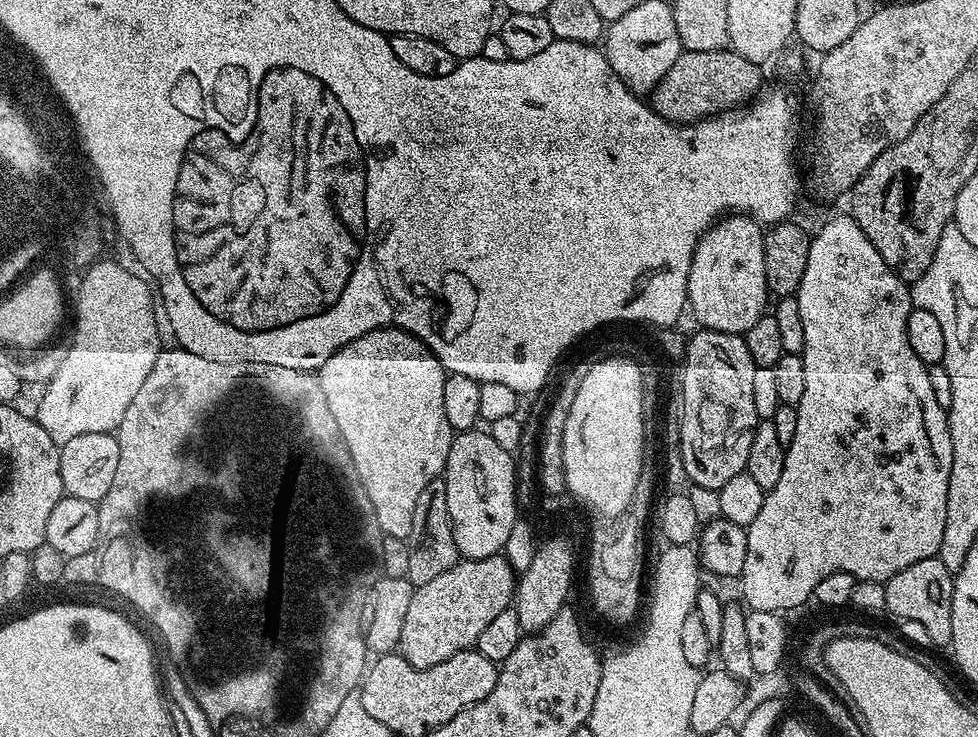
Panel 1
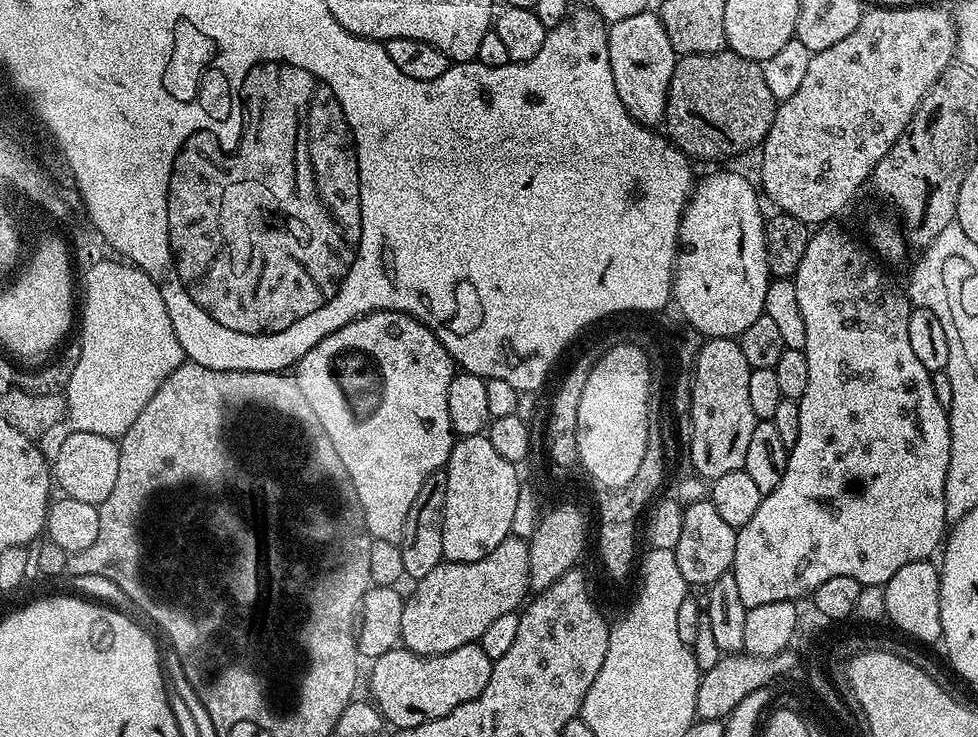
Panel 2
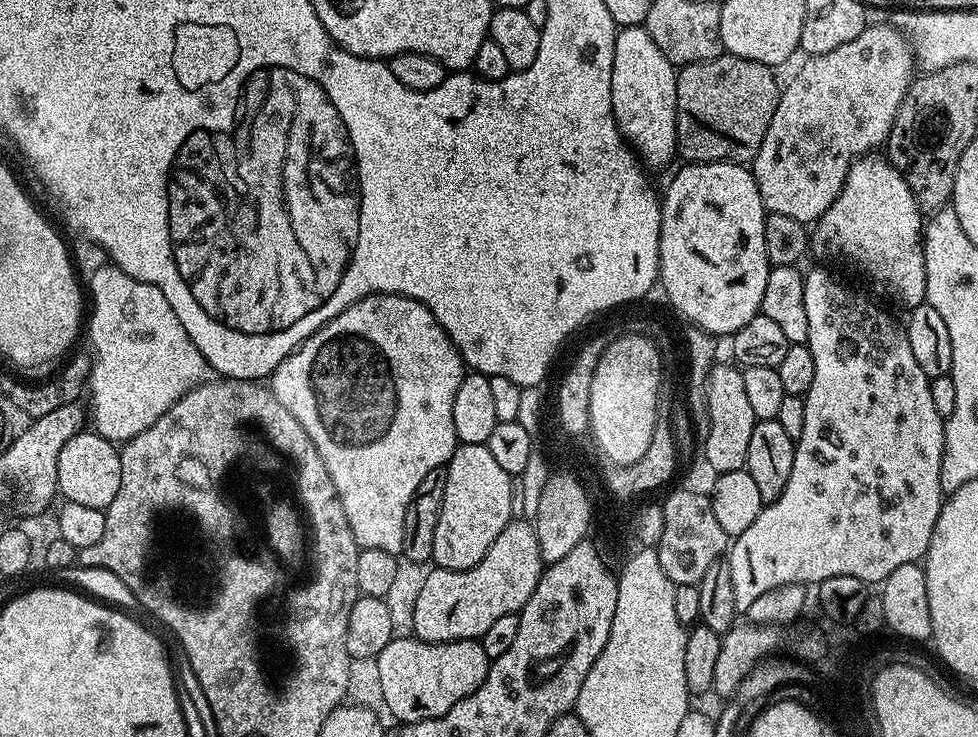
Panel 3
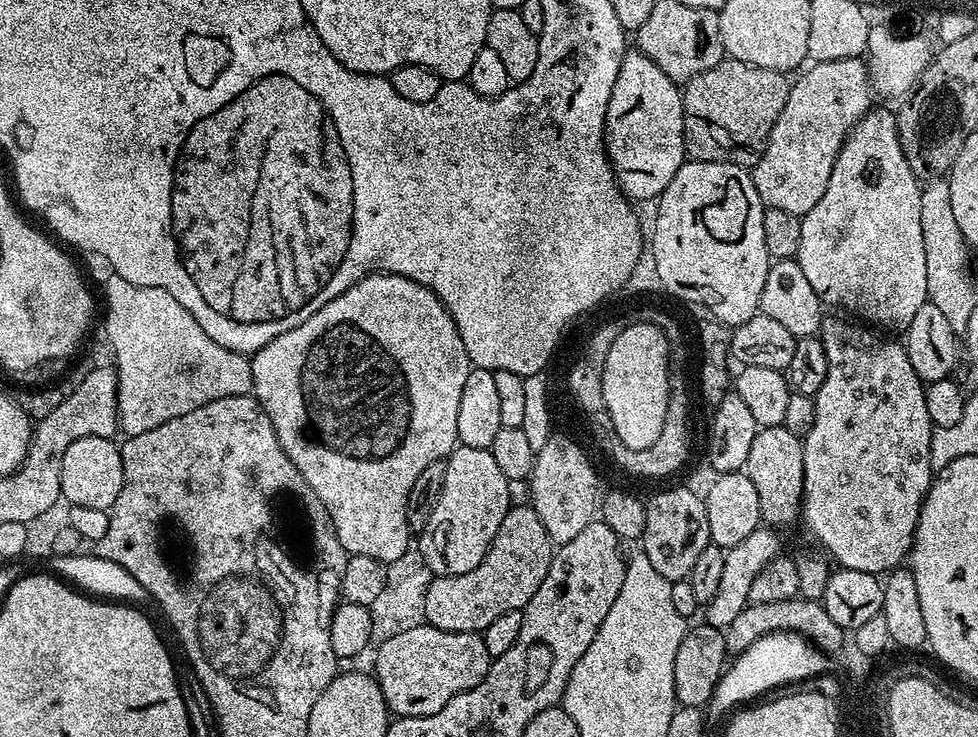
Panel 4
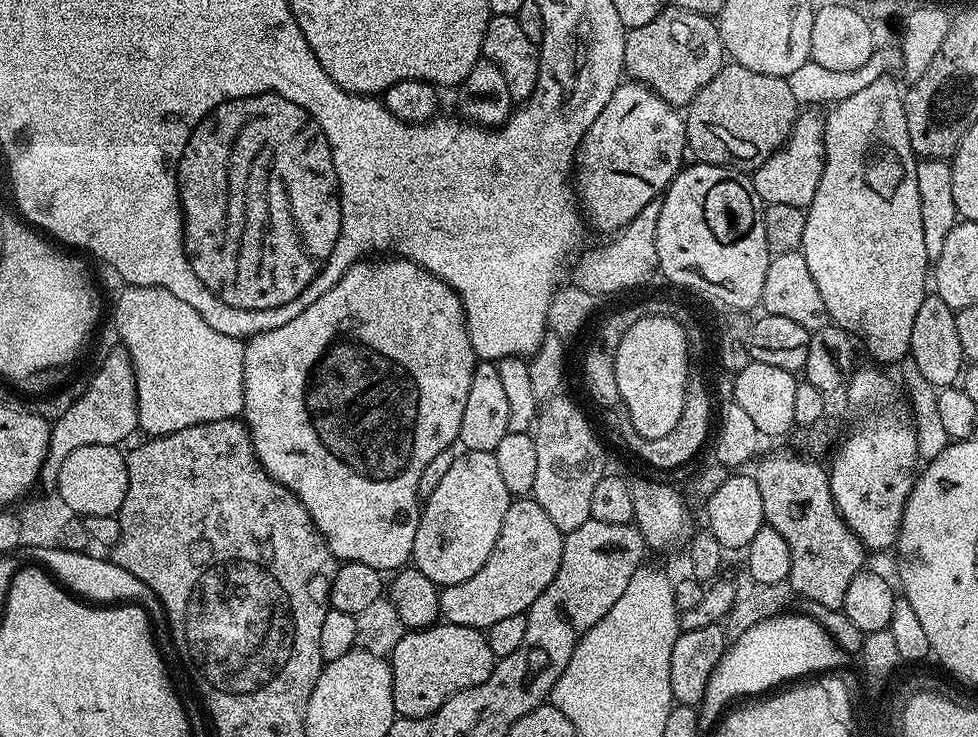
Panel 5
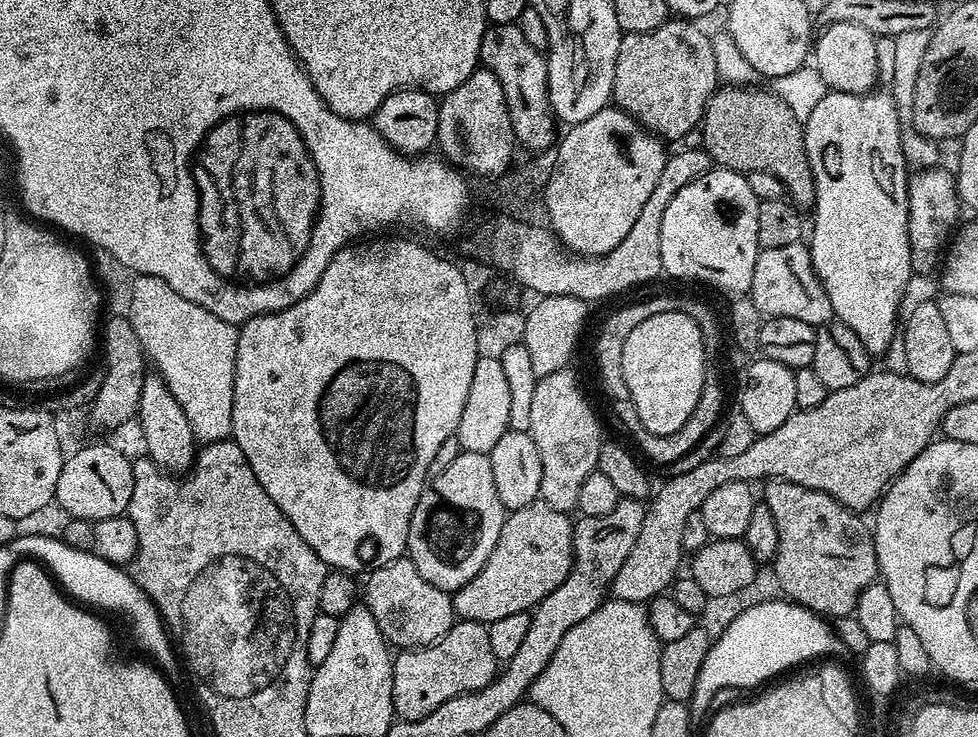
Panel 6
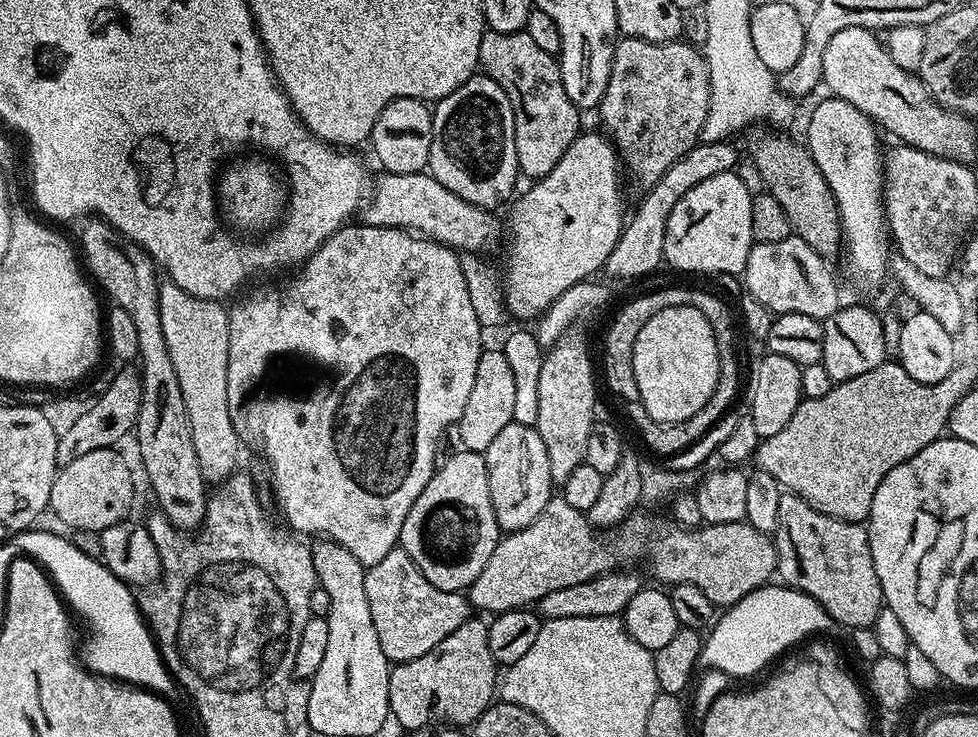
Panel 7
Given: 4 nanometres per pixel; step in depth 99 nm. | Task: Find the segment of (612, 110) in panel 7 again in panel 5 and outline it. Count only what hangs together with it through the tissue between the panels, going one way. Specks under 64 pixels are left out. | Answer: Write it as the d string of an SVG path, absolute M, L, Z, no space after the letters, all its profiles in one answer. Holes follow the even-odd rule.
M671 6L661 7L658 18L653 18L651 22L646 22L646 26L638 26L637 28L627 29L624 37L624 70L625 73L633 81L644 84L645 87L652 89L657 95L661 96L666 103L672 105L673 108L683 109L694 98L694 94L698 90L702 90L702 86L706 86L706 82L710 82L710 78L714 78L714 74L718 74L718 70L723 68L726 63L726 53L724 51L724 43L720 37L720 30L717 21L710 16L703 16L694 10L682 10L681 8L674 8Z

